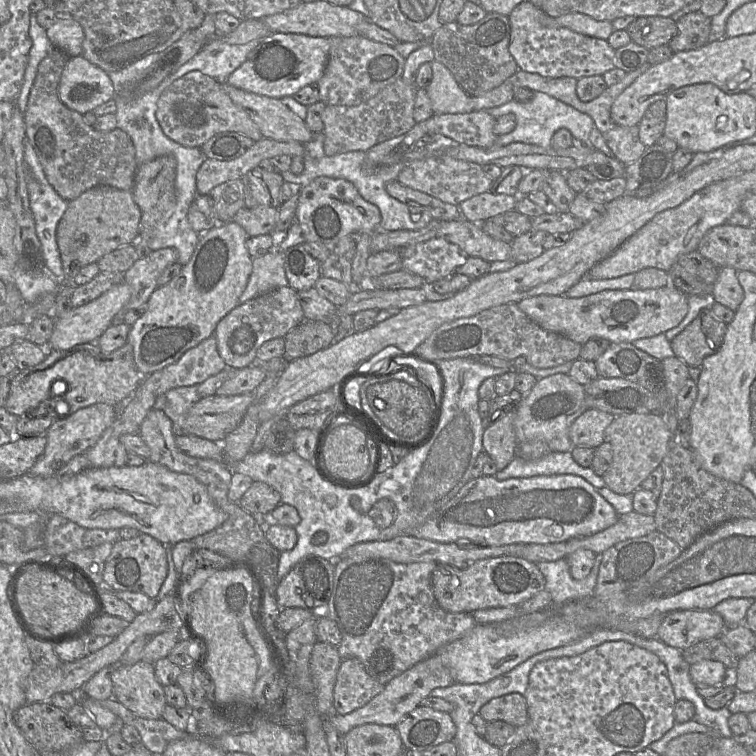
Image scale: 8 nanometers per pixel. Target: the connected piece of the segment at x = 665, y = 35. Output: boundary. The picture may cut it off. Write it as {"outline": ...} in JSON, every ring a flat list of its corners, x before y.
{"outline":[[643,16,637,17,625,30,632,42,650,50,668,45,677,34,677,25,671,17]]}

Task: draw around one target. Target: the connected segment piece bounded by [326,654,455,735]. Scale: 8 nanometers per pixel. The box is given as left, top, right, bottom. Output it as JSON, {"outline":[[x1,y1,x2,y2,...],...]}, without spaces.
{"outline":[[438,655,423,660,399,676,389,681,381,693,371,699,366,705,355,711,346,714,326,717,343,735,346,735,353,728,364,724,378,724,395,727,400,720,409,712,420,705,420,702,430,696,430,692,439,687,448,687,455,681,448,667,446,667]]}

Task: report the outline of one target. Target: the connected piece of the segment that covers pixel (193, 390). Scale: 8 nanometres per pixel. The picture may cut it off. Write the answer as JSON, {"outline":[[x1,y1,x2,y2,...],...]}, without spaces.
{"outline":[[197,385,178,387,160,395,152,409,161,410,166,414,172,421,177,435,181,418,200,399,201,397,197,392]]}

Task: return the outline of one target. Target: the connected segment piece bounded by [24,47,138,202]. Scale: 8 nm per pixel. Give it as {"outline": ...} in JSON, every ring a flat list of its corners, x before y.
{"outline":[[52,47,40,63,24,112,27,142,34,149,48,182,68,202,98,186,132,191,138,163,135,147,129,135,118,127,108,132,95,130,85,123,82,114,69,109,59,98,58,87,61,75,69,59,70,57,65,52]]}

